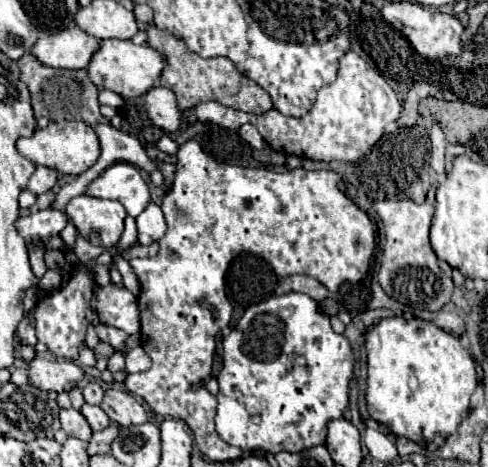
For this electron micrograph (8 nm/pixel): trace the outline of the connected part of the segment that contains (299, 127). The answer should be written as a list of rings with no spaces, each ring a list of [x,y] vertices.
[[[348,51],[340,59],[336,81],[318,91],[314,107],[300,119],[286,117],[276,109],[270,109],[262,115],[254,115],[224,107],[214,101],[196,105],[196,115],[200,121],[212,121],[226,129],[240,129],[240,125],[244,123],[252,123],[252,125],[256,123],[260,135],[266,139],[266,143],[272,149],[282,151],[286,155],[298,155],[302,159],[306,157],[312,161],[326,161],[326,163],[328,161],[356,163],[384,135],[386,127],[398,121],[400,111],[402,105],[394,89],[382,79],[378,69],[370,61],[362,59],[354,51]]]

